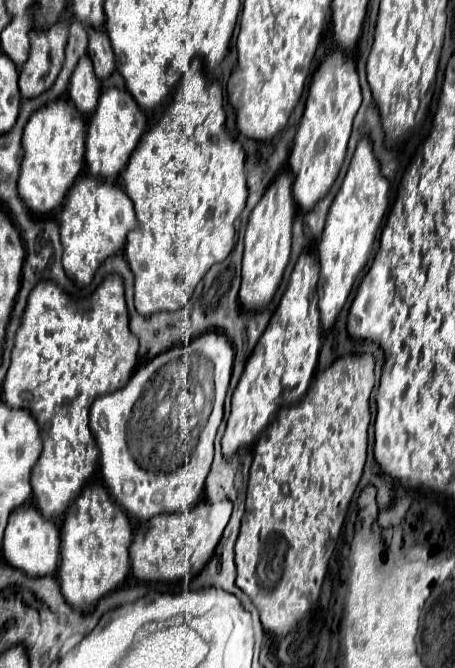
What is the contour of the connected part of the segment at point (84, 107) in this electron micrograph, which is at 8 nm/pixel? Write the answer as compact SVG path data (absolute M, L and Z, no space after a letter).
M83 56L77 62L77 66L71 74L69 100L81 112L83 118L89 118L95 112L95 106L99 100L99 80L95 78L91 58L87 58L87 56Z

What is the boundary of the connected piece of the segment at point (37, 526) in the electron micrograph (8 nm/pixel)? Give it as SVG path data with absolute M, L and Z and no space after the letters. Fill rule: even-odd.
M33 504L21 506L11 514L5 538L3 538L3 558L29 576L51 576L59 564L59 528L55 522L47 522L43 514Z

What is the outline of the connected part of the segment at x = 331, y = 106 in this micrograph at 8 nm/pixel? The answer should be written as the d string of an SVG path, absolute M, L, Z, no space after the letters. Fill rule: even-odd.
M335 50L321 62L321 66L313 74L305 112L289 156L289 166L295 176L293 198L303 212L313 210L315 204L331 190L335 178L339 176L347 152L347 142L351 136L353 118L359 106L361 106L361 86L355 62L345 52Z

